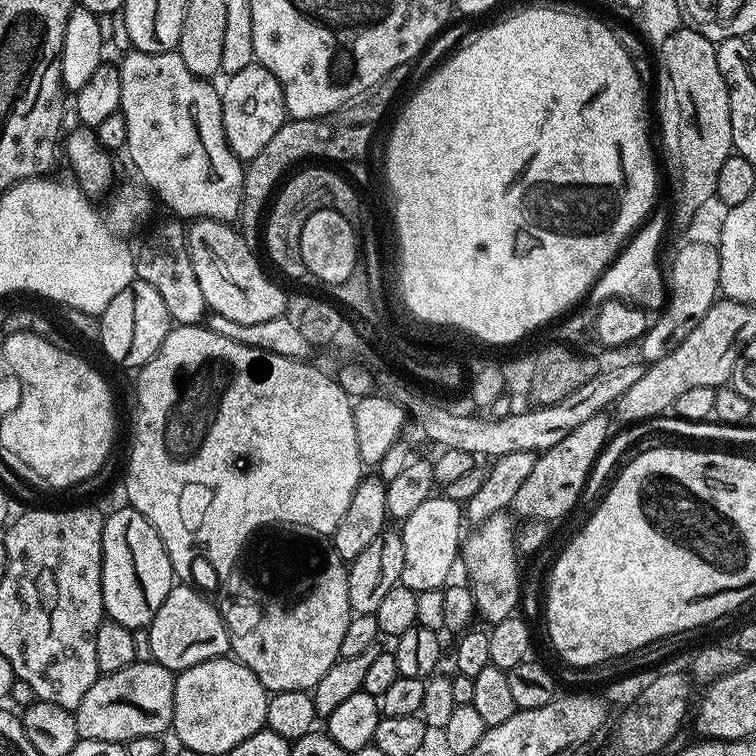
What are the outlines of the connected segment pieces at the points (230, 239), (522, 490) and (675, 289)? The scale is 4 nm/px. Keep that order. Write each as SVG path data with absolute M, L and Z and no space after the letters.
M193 220L187 225L189 259L209 313L217 312L234 322L270 322L289 310L288 296L260 269L253 245L240 237L231 223Z
M601 414L587 419L582 426L567 434L562 442L537 457L534 468L512 499L510 506L514 514L516 512L524 520L553 522L552 520L566 515L576 502L579 503L592 467L609 443L606 417L608 416Z
M685 243L685 248L680 248L676 252L676 257L672 260L672 278L670 274L670 287L667 289L667 301L664 304L660 317L651 321L648 331L638 341L640 348L639 359L645 365L653 364L655 360L666 358L666 354L670 354L670 350L674 350L674 346L678 346L678 342L682 342L682 338L686 338L686 334L690 334L690 330L694 330L694 326L698 326L698 322L702 322L702 314L706 314L706 310L710 310L710 306L716 303L721 295L720 290L720 249L714 245L698 245Z

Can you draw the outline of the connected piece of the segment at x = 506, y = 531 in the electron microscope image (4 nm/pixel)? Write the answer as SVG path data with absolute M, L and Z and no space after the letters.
M507 511L498 512L475 525L471 529L472 533L463 537L462 547L458 552L462 568L464 564L468 571L466 583L472 589L479 619L488 620L489 625L502 622L507 616L513 615L520 602L522 566L520 568L521 561L516 551L516 528L508 521L508 516Z

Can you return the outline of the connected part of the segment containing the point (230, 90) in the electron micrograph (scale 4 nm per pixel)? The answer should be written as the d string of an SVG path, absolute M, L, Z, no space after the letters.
M258 63L246 66L246 70L238 70L238 74L227 77L223 81L224 88L220 92L220 105L222 106L222 126L224 137L230 146L230 150L241 162L253 160L258 154L262 154L262 146L278 134L280 127L286 119L284 107L284 88Z

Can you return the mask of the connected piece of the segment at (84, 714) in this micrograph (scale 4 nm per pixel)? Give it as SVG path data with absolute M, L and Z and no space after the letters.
M137 662L117 672L97 676L94 686L86 690L82 702L74 709L78 734L82 740L105 740L115 744L143 736L163 737L172 727L174 708L174 686L176 676L168 668L155 662Z

